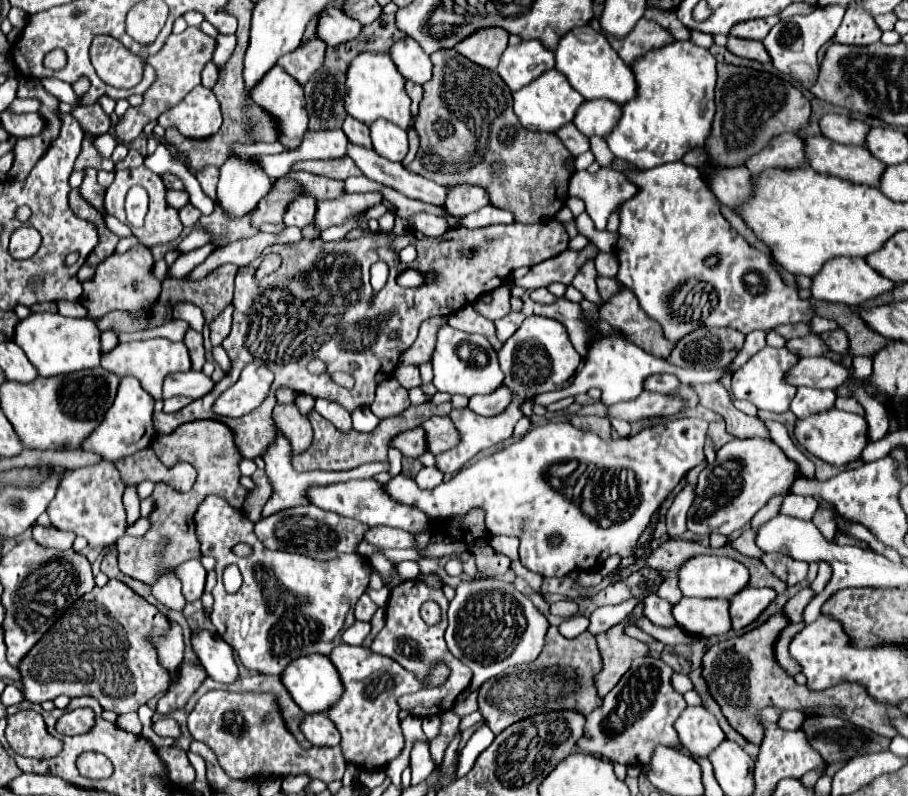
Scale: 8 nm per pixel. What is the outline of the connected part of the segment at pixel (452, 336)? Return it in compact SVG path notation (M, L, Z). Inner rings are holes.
M444 324L438 334L436 334L436 348L434 348L434 354L432 354L432 366L434 366L434 386L438 392L448 392L448 394L462 394L466 398L472 398L476 394L484 396L484 394L492 394L498 386L502 386L504 382L504 374L498 366L498 358L496 358L496 352L494 348L490 346L490 342L486 342L486 338L482 338L480 334L466 334L466 332L460 332L460 330L454 330L450 328L448 324ZM462 344L470 344L470 346L476 346L480 348L488 362L486 366L482 368L472 368L470 362L464 362L460 356L458 356L458 348Z

